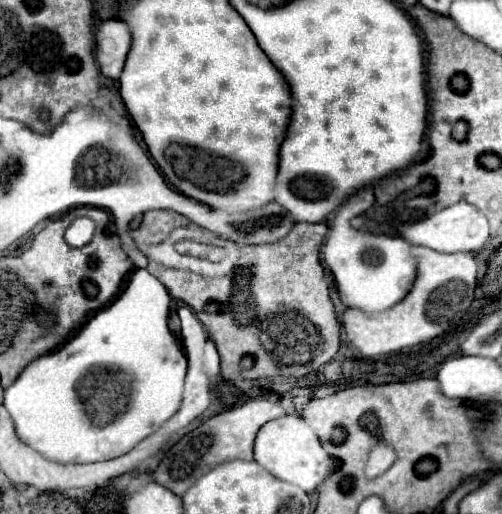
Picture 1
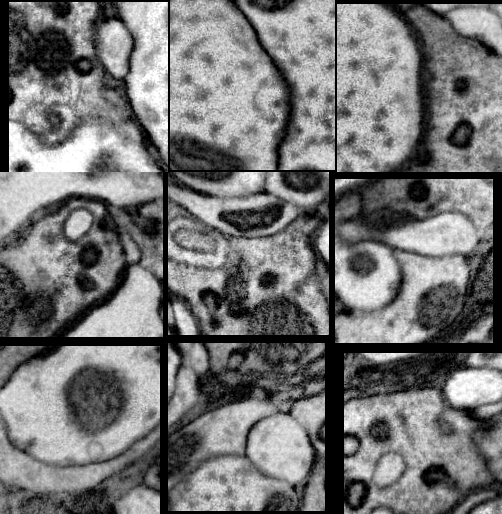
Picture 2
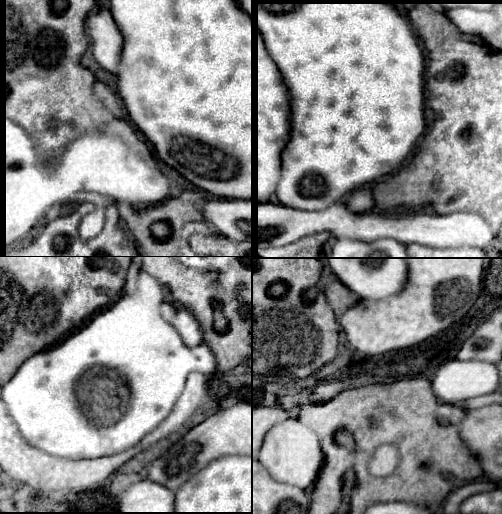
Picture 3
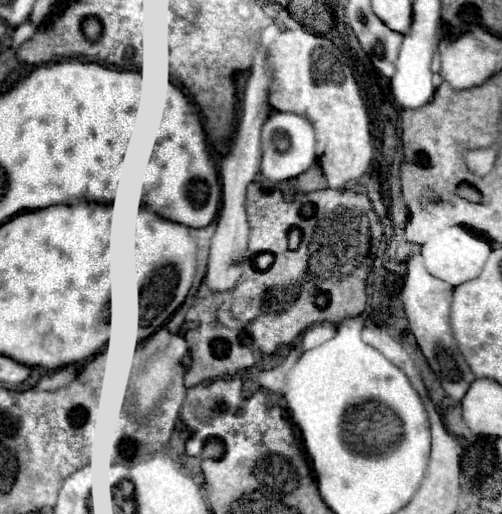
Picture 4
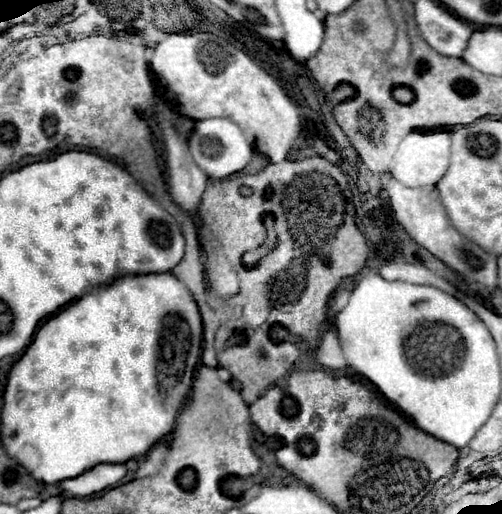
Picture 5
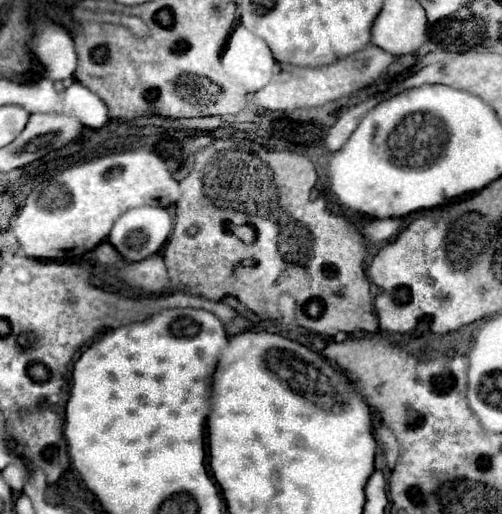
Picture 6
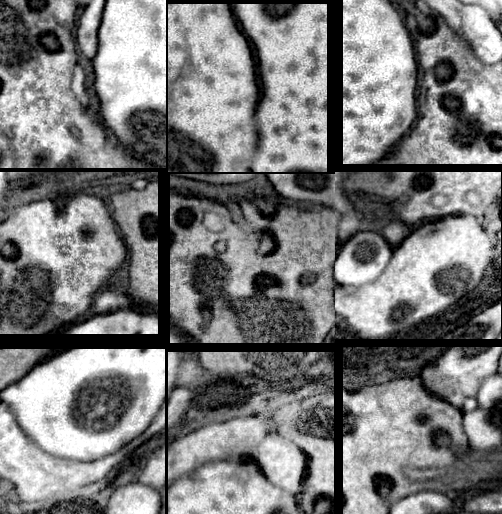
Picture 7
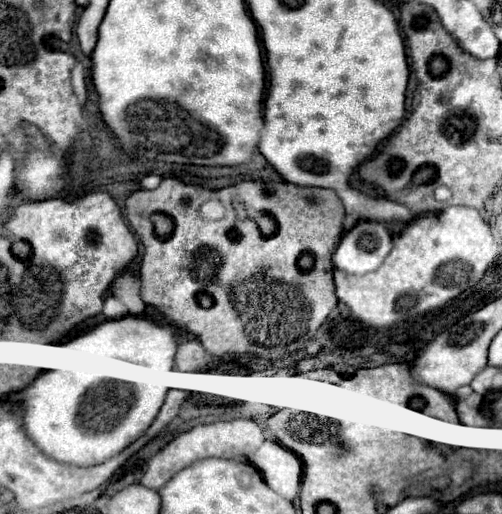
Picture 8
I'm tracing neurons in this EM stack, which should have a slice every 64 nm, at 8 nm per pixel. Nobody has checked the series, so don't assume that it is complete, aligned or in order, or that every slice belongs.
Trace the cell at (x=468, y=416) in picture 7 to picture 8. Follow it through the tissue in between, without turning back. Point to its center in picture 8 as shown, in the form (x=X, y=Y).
(x=471, y=419)

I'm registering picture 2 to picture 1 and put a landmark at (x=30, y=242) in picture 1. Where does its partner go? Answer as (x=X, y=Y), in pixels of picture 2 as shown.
(x=25, y=236)

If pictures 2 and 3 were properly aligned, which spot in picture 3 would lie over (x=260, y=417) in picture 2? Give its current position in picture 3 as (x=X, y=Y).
(x=272, y=422)

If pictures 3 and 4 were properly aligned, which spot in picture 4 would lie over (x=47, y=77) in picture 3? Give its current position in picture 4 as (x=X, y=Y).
(x=30, y=430)

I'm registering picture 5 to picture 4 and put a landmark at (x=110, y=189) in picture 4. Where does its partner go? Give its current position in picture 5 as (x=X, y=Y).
(x=104, y=264)

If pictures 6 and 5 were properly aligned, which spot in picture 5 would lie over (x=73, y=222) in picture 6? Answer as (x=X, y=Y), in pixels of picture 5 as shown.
(x=197, y=84)

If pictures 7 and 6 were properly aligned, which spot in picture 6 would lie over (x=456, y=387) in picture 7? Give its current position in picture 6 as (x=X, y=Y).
(x=76, y=102)

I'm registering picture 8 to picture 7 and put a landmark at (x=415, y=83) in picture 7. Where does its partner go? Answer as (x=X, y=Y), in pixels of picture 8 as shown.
(x=408, y=81)

